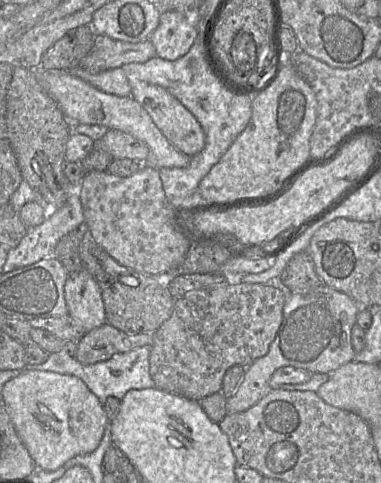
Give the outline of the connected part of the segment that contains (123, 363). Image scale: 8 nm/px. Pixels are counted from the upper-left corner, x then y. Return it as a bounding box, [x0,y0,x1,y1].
[24,346,155,405]

